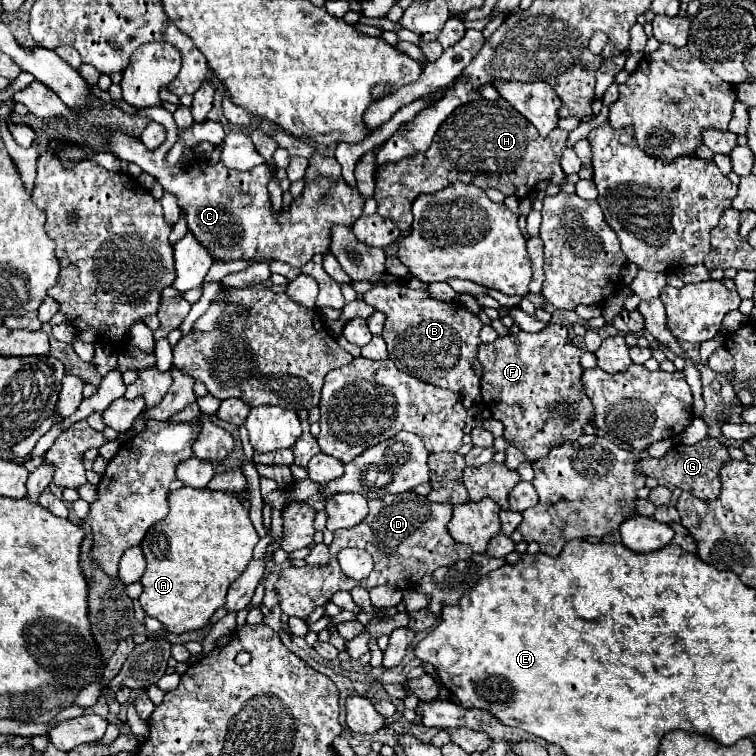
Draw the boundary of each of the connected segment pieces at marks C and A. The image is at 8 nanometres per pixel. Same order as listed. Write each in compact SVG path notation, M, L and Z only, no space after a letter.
M153 106L153 108L141 108L139 114L155 118L157 124L165 126L166 140L165 144L161 144L155 152L147 152L147 148L143 148L143 144L135 138L129 138L127 134L119 134L119 132L105 132L109 136L109 146L111 150L125 162L133 162L137 166L141 166L147 174L155 176L157 182L165 188L165 192L173 194L177 198L177 204L181 208L181 212L187 218L187 226L189 232L197 238L197 242L211 254L213 260L251 260L251 262L271 262L271 260L281 260L287 262L291 266L303 266L307 264L315 254L325 254L329 250L329 242L331 242L331 228L337 224L343 226L353 226L355 220L361 216L363 210L363 196L359 194L357 188L351 188L343 178L325 178L319 176L315 180L309 180L305 184L303 194L291 202L289 210L281 210L279 214L273 212L271 200L269 200L269 192L267 184L271 179L271 172L267 164L261 164L257 168L253 168L251 172L235 172L229 170L227 166L223 166L223 162L211 164L207 160L195 158L189 164L183 166L167 166L165 164L165 156L167 152L173 148L173 144L177 142L177 126L175 118L171 112L167 112L163 106Z
M179 488L169 494L169 514L153 524L141 540L141 550L147 560L147 570L141 576L143 592L139 602L147 616L157 618L167 632L183 634L203 628L211 614L225 604L229 586L243 574L259 536L249 520L249 508L231 492L213 492L197 488Z

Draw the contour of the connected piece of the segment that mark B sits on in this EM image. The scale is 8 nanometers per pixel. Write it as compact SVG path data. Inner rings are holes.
M383 278L373 280L373 288L365 292L365 302L387 316L383 340L387 344L389 358L401 372L463 396L481 396L479 376L475 376L471 368L471 360L477 358L477 346L481 344L479 330L483 324L477 314L469 312L459 302L439 302L425 290L409 290L397 280L383 284Z

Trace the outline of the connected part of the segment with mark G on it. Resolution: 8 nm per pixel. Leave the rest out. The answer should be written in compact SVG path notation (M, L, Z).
M705 438L699 444L691 444L691 446L683 446L683 444L675 444L663 458L643 458L639 460L639 474L643 476L653 476L657 480L665 480L681 490L687 490L689 494L695 494L695 498L705 500L705 502L713 502L719 492L721 492L721 468L727 464L727 460L731 460L727 448L715 440L715 438Z

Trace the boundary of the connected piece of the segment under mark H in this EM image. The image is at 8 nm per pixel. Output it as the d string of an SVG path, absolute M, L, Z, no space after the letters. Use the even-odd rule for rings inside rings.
M477 98L473 102L467 102L459 108L453 110L453 114L439 126L433 144L429 146L427 152L417 152L415 156L407 156L395 164L385 164L383 168L377 170L377 180L375 180L375 198L377 198L377 214L391 218L395 224L399 224L399 230L405 232L411 228L413 216L411 216L411 204L421 192L437 192L445 186L451 186L455 182L463 184L475 184L479 188L497 188L505 196L515 196L515 198L525 198L527 194L533 192L533 188L539 182L553 182L559 184L563 182L565 174L561 170L561 154L567 144L567 130L555 128L549 132L549 136L541 136L535 132L533 124L527 124L507 100L497 98L497 100L485 100Z

